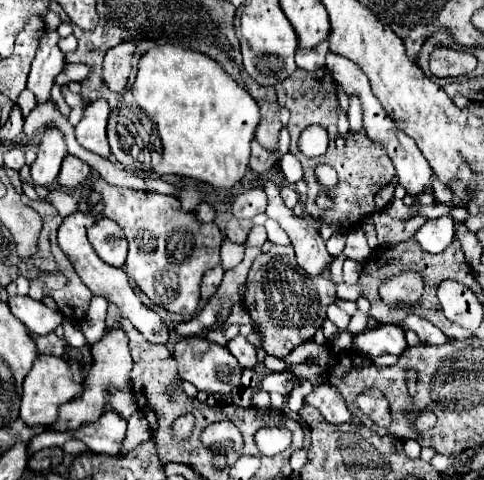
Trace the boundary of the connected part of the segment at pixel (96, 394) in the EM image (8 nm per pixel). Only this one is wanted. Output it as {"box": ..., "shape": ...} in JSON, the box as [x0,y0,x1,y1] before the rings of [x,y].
{"box":[49,325,133,431],"shape":[[[115,325],[113,329],[107,329],[97,343],[91,345],[91,369],[85,375],[83,393],[77,399],[67,401],[65,405],[59,407],[59,417],[49,429],[51,431],[71,431],[71,429],[81,427],[83,423],[97,421],[103,415],[109,387],[121,389],[121,391],[131,391],[131,377],[129,377],[131,369],[133,369],[133,359],[131,359],[127,333],[121,329],[121,325]]]}

